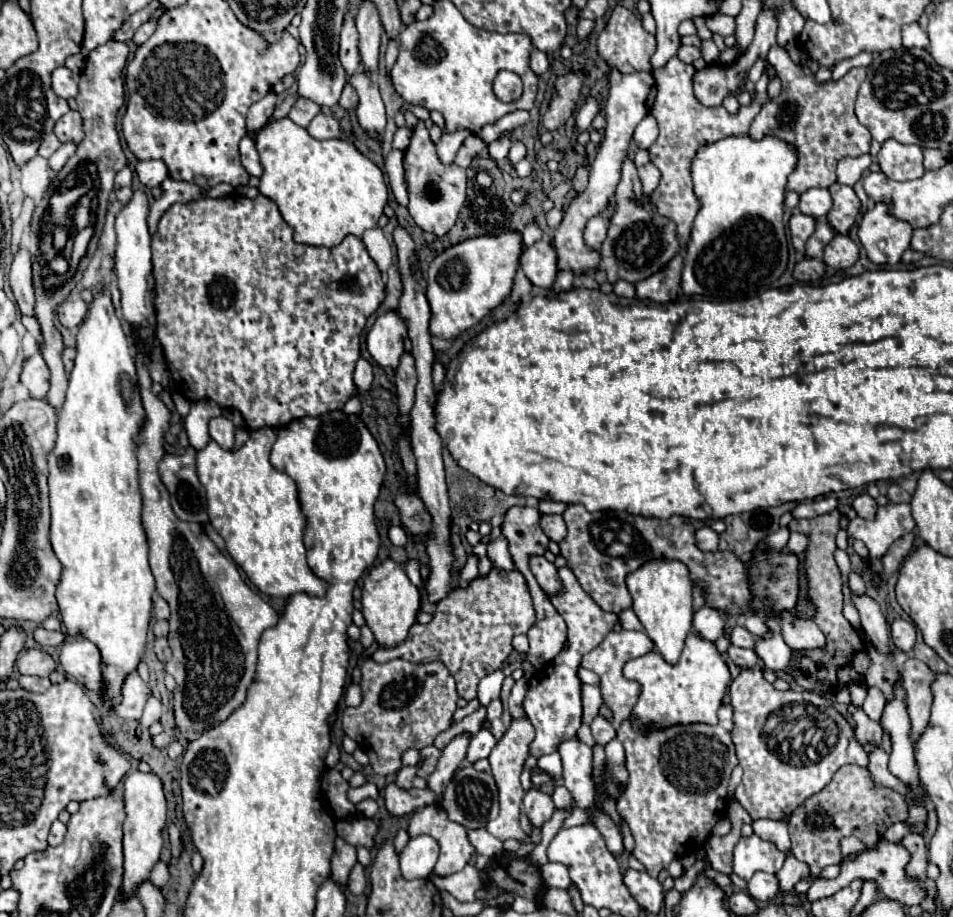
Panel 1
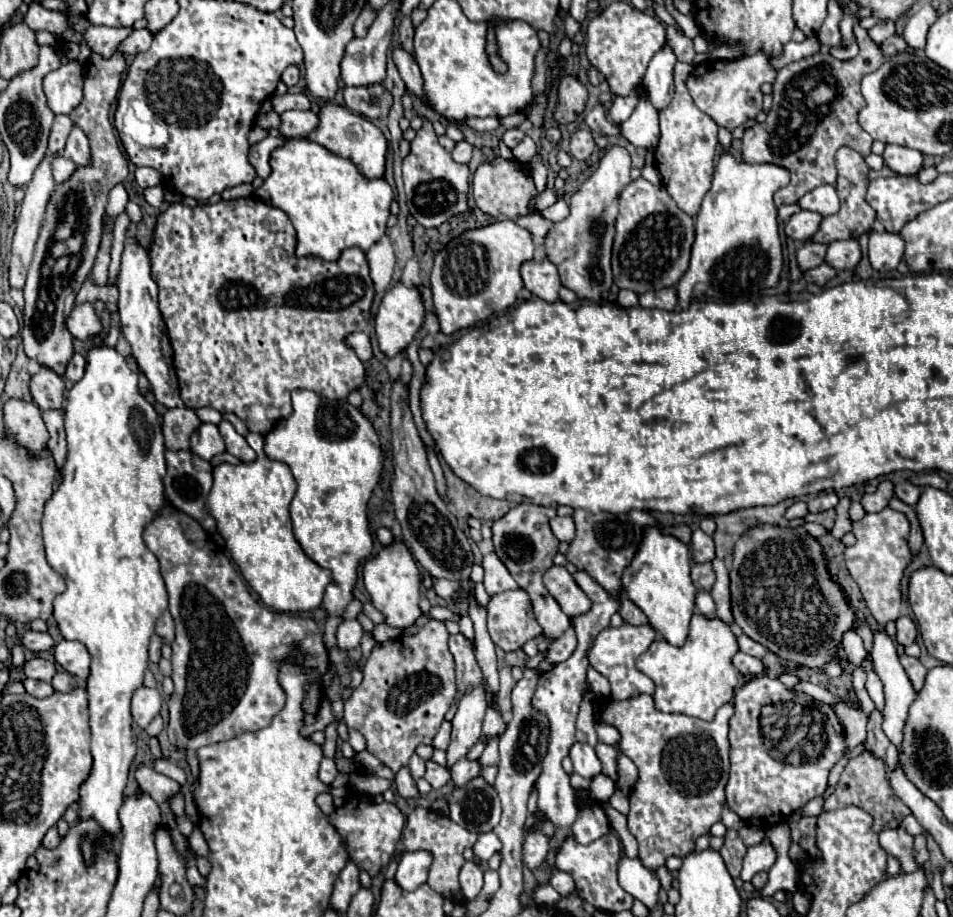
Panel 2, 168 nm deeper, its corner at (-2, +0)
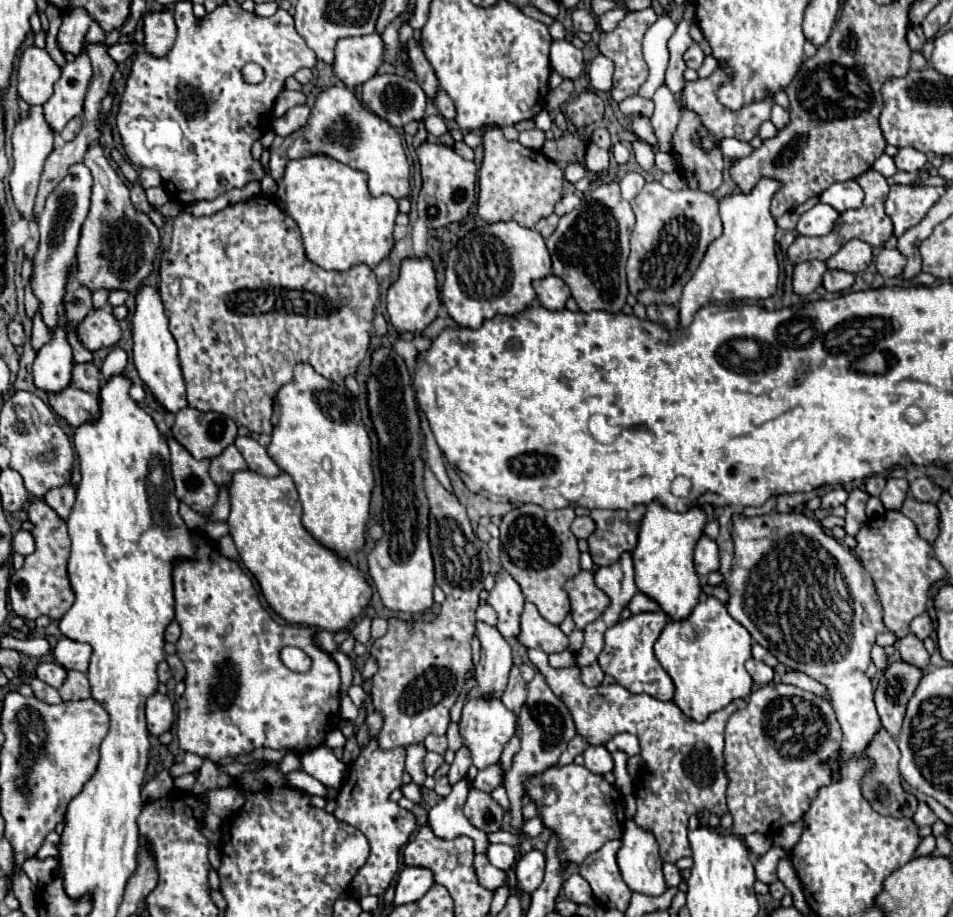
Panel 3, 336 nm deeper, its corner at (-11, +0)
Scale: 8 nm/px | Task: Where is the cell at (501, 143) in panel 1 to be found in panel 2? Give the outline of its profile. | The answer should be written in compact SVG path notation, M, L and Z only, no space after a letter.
M511 128L511 130L505 130L505 134L503 134L501 140L505 142L507 148L515 148L523 138L525 138L525 134L519 128Z

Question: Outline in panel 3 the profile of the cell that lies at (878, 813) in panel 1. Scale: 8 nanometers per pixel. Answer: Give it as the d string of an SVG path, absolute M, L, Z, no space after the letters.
M880 728L878 736L874 738L874 742L868 746L868 756L874 760L874 770L864 778L862 782L862 794L864 798L870 802L870 806L882 814L882 816L892 816L892 818L912 818L912 814L916 812L918 800L914 798L914 794L906 792L902 788L902 780L900 780L900 772L898 772L898 760L900 760L900 750L898 750L898 742L896 738L892 738L884 728Z

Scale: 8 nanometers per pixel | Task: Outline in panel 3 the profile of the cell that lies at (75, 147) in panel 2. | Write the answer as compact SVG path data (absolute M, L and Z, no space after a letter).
M102 146L88 148L84 164L92 170L94 188L90 212L82 226L82 238L78 246L76 280L90 292L104 288L108 292L126 290L130 294L136 294L144 280L152 274L156 252L160 246L158 228L148 218L148 214L132 206L130 192L124 180L110 166L110 160Z

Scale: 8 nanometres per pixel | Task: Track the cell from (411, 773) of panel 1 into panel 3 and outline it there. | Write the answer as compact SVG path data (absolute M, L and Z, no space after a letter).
M428 752L426 758L424 758L424 764L426 764L426 774L434 776L434 772L438 770L438 766L442 764L442 756L436 754L436 752Z

